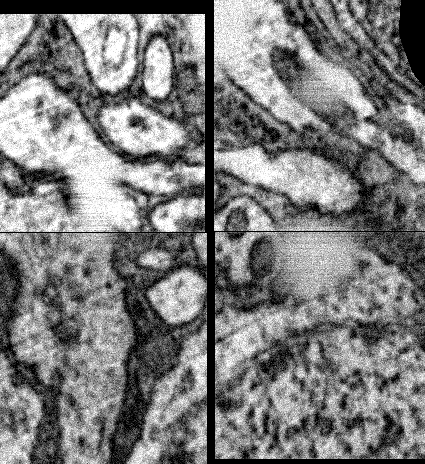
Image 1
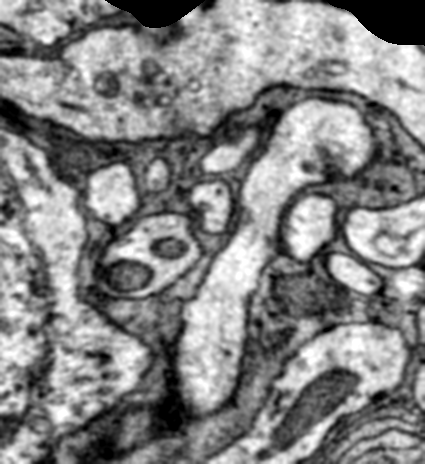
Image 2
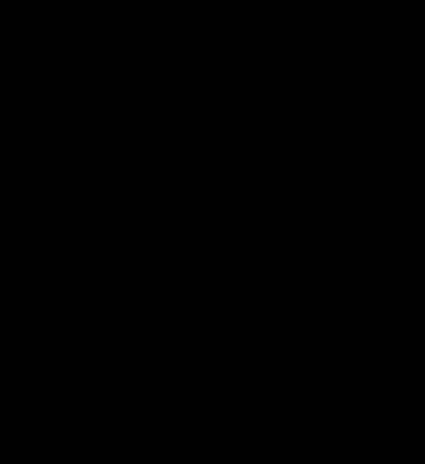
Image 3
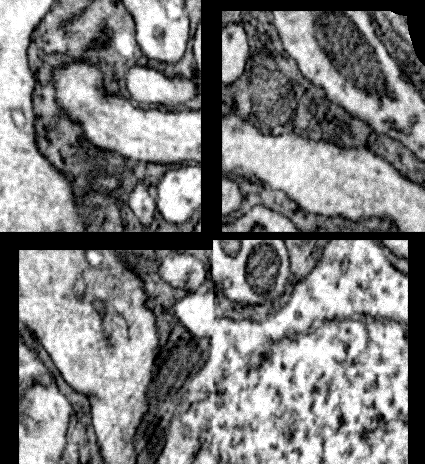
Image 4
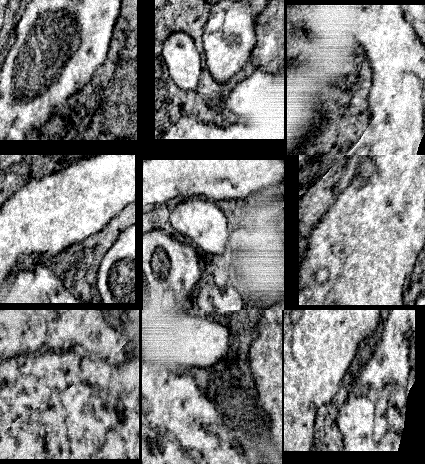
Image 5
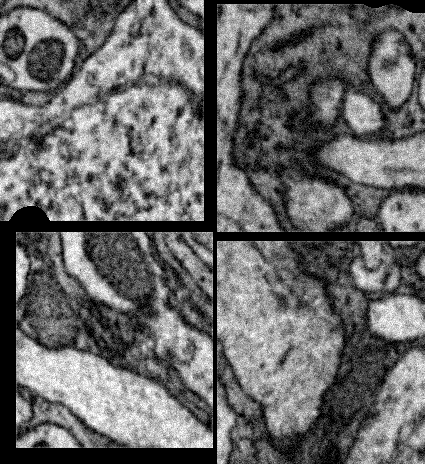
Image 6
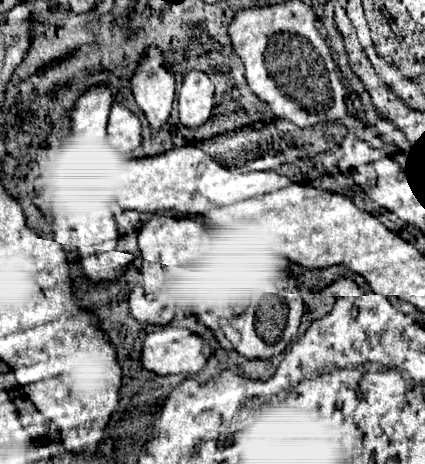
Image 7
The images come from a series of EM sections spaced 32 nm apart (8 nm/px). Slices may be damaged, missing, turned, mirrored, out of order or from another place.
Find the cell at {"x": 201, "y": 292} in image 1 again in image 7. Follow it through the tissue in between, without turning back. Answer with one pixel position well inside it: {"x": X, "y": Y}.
{"x": 171, "y": 352}

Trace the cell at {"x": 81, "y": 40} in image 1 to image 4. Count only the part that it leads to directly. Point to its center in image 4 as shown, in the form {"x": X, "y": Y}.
{"x": 158, "y": 8}

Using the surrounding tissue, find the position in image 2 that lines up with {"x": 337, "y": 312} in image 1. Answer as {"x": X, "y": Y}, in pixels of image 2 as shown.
{"x": 62, "y": 349}

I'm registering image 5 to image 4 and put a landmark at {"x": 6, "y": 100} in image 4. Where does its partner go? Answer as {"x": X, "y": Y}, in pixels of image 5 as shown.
{"x": 370, "y": 140}

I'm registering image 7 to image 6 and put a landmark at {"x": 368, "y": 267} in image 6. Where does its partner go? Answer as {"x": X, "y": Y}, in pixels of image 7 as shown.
{"x": 148, "y": 299}

